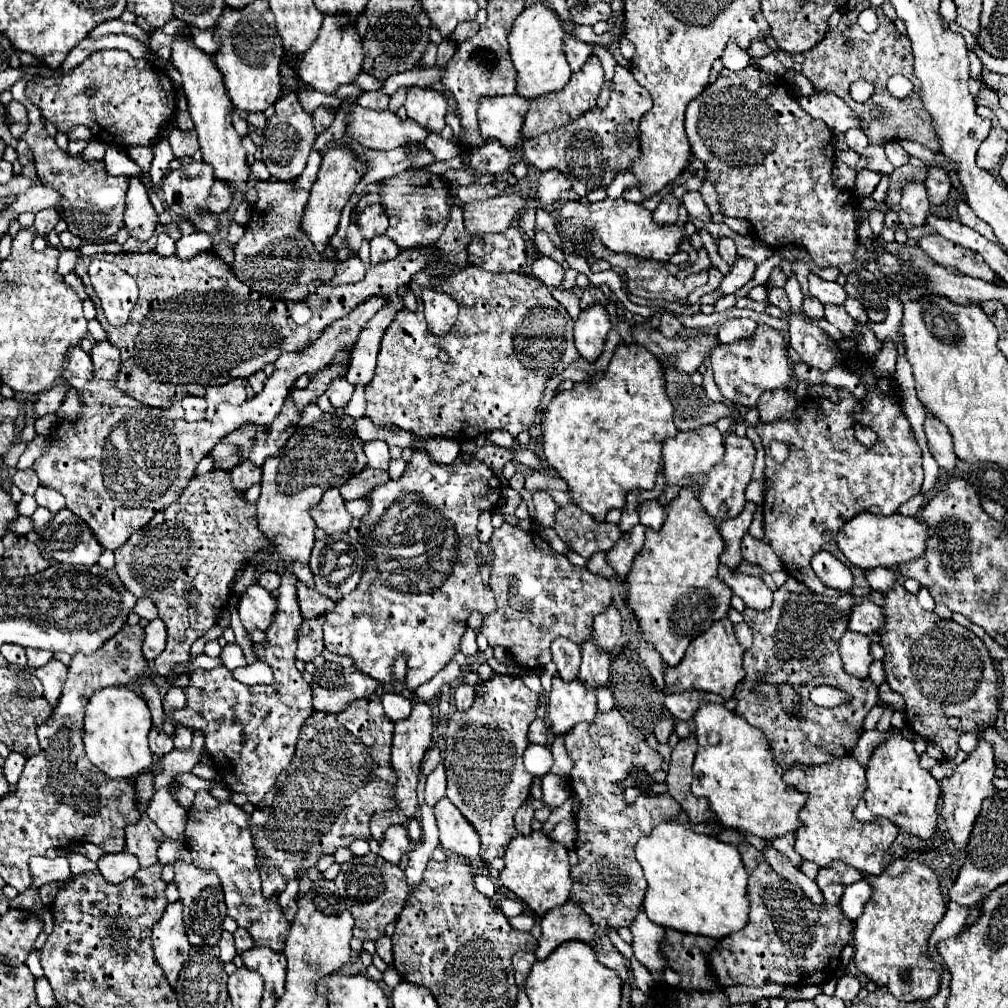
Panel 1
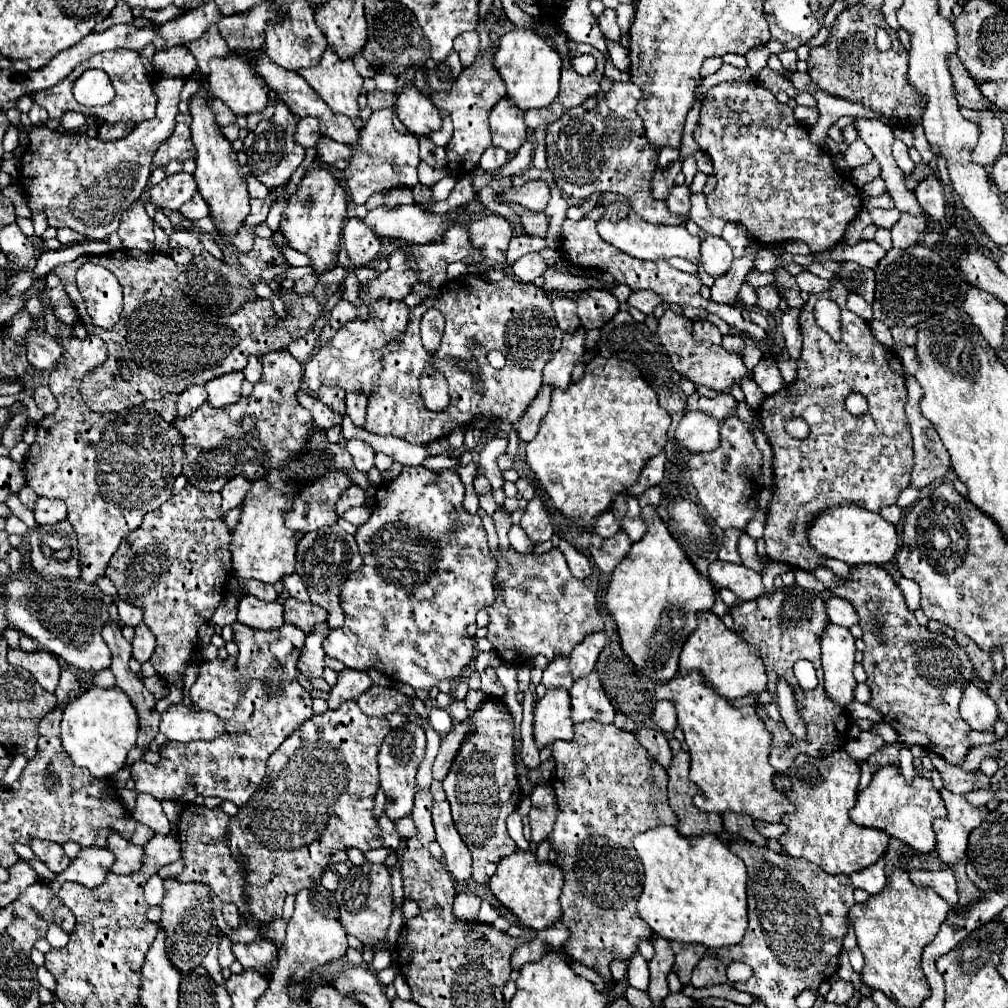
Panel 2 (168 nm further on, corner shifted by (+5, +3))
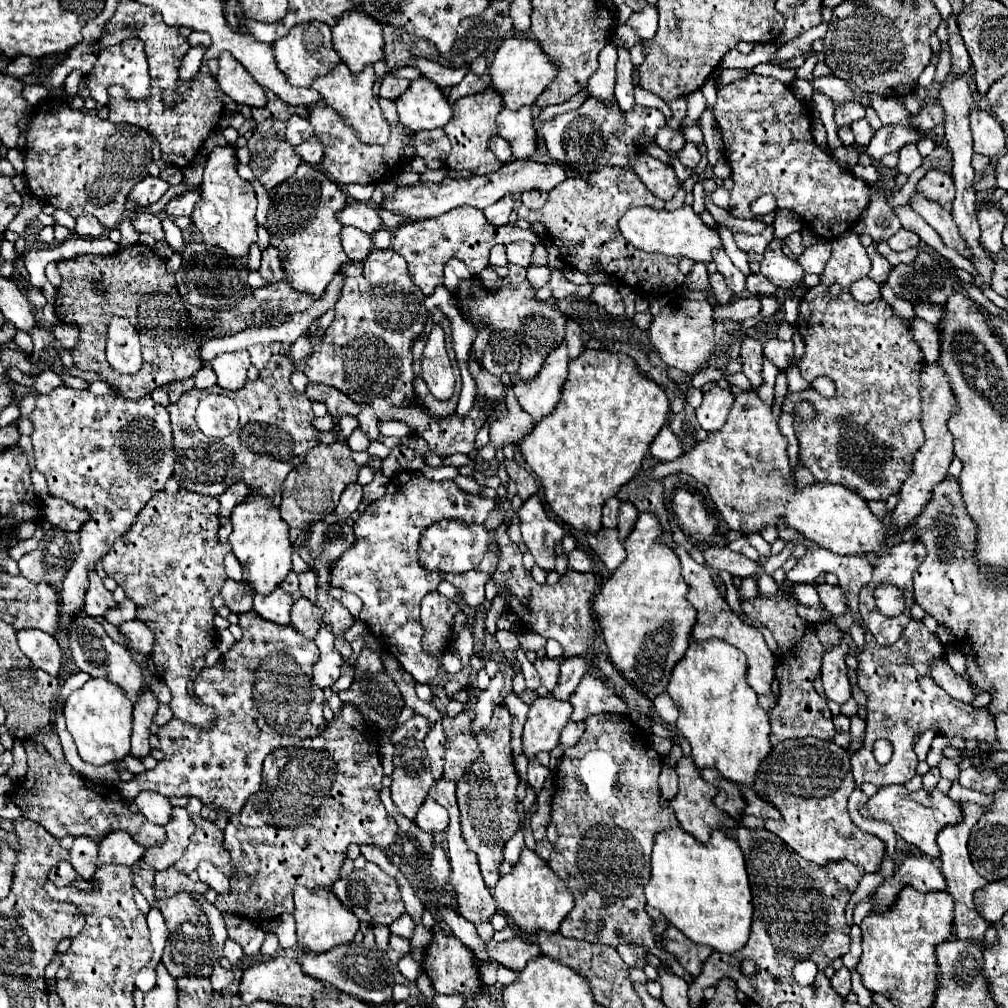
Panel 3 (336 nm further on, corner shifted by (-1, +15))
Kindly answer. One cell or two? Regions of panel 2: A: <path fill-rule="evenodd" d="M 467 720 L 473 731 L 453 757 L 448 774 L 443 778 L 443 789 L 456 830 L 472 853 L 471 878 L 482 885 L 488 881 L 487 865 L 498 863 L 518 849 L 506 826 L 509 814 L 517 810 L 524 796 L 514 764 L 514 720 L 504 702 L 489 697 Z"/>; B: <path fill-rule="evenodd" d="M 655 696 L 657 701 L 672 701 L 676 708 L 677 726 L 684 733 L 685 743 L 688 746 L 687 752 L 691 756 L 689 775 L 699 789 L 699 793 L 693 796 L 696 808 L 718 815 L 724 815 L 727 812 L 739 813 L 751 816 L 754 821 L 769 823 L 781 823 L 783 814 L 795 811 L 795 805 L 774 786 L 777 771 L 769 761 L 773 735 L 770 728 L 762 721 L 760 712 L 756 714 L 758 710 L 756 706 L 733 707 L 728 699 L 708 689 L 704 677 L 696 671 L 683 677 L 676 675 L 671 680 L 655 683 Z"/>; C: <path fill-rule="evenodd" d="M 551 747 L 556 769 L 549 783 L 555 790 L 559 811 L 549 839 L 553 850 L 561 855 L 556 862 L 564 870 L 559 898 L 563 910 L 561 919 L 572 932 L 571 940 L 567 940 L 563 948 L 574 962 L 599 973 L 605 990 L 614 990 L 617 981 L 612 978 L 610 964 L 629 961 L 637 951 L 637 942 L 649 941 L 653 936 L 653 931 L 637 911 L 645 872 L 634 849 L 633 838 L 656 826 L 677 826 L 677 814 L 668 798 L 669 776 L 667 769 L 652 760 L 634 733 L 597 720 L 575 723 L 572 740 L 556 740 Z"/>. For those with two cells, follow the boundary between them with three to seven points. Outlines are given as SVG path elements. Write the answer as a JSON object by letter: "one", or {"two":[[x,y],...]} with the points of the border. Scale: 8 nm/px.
{"A":"one","B":"one","C":"one"}

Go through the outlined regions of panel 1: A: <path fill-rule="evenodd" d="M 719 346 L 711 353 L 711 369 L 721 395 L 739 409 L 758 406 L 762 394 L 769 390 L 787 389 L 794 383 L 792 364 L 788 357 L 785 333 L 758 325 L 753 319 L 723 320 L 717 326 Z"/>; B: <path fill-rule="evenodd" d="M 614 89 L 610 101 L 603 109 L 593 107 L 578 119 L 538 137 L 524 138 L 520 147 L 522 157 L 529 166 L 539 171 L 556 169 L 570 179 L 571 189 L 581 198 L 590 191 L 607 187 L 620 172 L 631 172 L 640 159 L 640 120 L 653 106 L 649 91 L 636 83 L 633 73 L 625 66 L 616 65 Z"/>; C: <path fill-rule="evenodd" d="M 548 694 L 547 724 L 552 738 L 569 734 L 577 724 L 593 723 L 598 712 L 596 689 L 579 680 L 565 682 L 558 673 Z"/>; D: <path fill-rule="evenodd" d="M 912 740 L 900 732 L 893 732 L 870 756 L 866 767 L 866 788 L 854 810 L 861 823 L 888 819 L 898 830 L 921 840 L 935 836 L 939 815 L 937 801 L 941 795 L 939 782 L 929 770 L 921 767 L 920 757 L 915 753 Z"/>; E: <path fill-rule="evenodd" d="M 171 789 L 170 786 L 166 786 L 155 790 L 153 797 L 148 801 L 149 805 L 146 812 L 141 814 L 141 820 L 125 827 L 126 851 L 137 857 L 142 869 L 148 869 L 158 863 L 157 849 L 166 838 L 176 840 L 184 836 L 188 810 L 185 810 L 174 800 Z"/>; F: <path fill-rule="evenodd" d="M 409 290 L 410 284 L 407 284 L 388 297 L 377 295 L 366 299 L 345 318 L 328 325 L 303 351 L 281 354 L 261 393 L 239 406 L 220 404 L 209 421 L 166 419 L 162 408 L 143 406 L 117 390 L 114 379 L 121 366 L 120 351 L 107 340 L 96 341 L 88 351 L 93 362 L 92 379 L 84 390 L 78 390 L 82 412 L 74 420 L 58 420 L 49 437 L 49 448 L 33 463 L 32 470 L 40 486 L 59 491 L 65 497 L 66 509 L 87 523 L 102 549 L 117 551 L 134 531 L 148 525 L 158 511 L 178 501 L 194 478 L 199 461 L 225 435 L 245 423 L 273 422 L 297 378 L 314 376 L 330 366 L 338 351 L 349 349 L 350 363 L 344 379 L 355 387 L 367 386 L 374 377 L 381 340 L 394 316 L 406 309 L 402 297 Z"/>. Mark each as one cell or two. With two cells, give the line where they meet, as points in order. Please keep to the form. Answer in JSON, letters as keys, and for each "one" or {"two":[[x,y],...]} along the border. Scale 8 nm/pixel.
{"A":{"two":[[758,325],[749,339],[720,344]]},"B":"one","C":"one","D":"one","E":{"two":[[146,812],[148,818],[166,837]]},"F":{"two":[[387,297],[387,302],[360,328],[358,337],[351,350]]}}

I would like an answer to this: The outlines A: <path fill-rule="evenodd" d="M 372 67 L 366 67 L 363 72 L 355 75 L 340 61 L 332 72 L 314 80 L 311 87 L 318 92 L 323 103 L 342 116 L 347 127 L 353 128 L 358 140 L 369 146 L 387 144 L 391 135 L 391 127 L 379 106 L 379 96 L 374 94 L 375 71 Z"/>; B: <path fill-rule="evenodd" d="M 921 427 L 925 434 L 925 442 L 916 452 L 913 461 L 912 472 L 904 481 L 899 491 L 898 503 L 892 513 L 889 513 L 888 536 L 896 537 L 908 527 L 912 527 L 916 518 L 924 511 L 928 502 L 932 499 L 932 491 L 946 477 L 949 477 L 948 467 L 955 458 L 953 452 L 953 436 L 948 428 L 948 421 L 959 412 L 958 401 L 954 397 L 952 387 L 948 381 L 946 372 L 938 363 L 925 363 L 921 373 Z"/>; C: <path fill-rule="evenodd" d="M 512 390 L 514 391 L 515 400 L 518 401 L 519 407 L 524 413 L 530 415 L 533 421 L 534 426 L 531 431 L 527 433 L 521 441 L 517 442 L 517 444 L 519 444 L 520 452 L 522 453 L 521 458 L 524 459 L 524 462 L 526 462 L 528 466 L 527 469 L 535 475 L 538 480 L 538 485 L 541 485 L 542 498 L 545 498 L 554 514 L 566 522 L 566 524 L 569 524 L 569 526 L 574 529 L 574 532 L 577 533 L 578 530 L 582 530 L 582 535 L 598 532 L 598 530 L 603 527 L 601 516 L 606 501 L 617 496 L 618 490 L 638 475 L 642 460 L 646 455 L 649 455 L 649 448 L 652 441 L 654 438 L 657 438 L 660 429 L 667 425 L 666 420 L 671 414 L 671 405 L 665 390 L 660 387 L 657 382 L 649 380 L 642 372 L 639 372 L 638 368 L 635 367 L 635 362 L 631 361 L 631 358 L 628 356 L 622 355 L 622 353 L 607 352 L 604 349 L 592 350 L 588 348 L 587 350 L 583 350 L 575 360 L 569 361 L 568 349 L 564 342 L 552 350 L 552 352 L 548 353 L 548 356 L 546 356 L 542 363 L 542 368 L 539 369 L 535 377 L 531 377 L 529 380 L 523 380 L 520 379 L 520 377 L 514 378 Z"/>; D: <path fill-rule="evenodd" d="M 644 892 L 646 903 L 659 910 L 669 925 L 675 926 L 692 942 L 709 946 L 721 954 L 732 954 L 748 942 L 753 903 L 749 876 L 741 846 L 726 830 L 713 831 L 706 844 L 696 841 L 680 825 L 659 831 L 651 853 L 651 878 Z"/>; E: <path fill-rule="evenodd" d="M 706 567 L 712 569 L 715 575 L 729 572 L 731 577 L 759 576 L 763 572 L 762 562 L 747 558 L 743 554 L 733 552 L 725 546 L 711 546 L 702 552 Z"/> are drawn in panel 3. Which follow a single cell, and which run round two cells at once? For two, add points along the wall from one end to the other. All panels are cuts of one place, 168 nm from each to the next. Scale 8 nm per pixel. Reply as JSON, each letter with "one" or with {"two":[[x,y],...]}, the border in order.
{"A":"one","B":"one","C":{"two":[[569,361],[556,406],[534,426]]},"D":"one","E":"one"}

